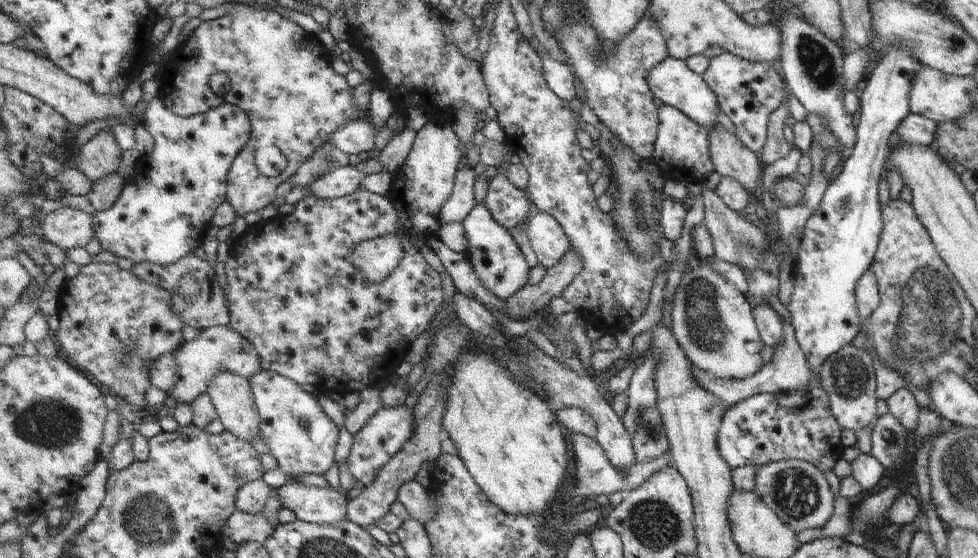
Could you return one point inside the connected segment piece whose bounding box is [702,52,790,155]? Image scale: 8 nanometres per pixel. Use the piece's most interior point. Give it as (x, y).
(747, 92)

